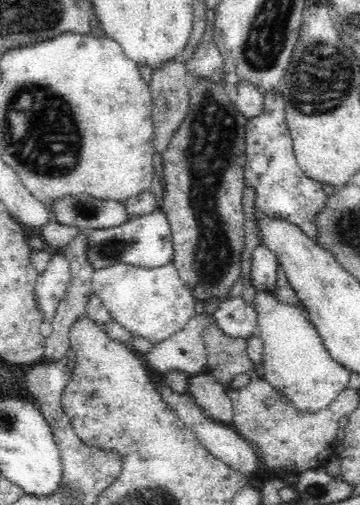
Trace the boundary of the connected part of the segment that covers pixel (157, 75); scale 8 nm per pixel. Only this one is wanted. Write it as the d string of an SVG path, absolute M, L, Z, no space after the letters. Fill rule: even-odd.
M183 60L167 64L161 70L153 72L151 94L153 94L153 120L155 120L155 152L159 156L165 154L165 150L169 148L171 140L175 138L175 134L179 132L189 114L191 86L193 86L193 76L187 76L187 64Z

